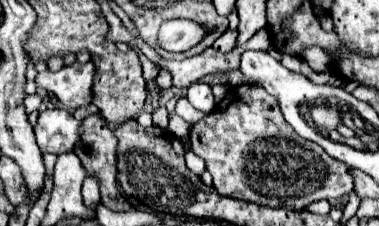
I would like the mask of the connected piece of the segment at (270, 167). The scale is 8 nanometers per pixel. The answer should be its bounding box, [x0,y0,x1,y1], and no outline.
[190,84,354,210]

